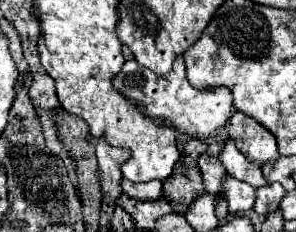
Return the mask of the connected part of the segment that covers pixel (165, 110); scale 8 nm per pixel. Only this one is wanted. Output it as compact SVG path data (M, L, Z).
M178 56L174 60L174 66L172 66L172 72L164 74L164 76L156 76L152 70L140 66L136 60L128 60L122 70L114 76L114 88L124 92L124 96L140 102L146 106L146 112L148 116L156 118L156 120L162 120L166 118L168 122L164 124L170 124L172 128L176 128L178 132L190 132L192 136L200 136L202 140L212 136L218 128L222 128L228 120L230 120L230 114L232 114L232 92L228 88L204 88L204 90L198 90L194 86L188 84L186 80L186 72L184 72L184 58Z

